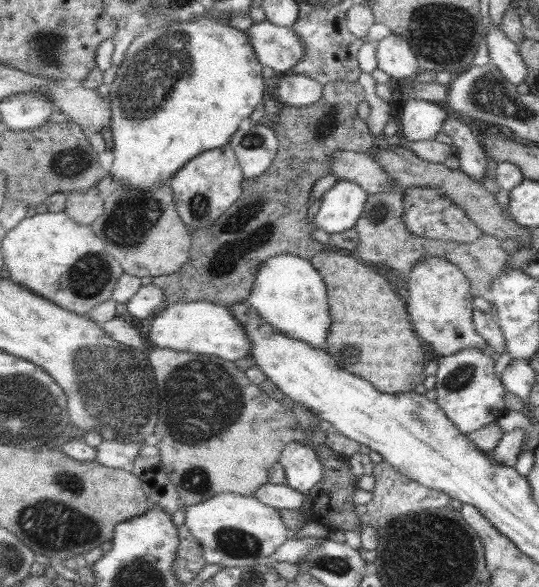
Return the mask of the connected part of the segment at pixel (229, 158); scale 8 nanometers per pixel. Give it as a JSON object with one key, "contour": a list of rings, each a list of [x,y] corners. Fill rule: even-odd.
{"contour":[[[226,144],[224,147],[204,151],[186,163],[176,175],[169,180],[177,201],[177,210],[188,228],[210,228],[225,212],[242,198],[242,181],[245,173],[234,149]]]}

